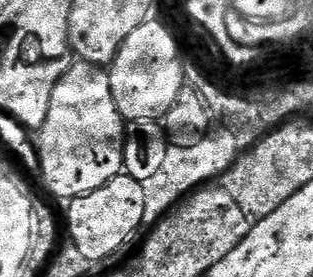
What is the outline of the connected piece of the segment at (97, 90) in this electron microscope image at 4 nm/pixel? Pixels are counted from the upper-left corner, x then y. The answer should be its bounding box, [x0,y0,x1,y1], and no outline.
[35,62,126,201]

